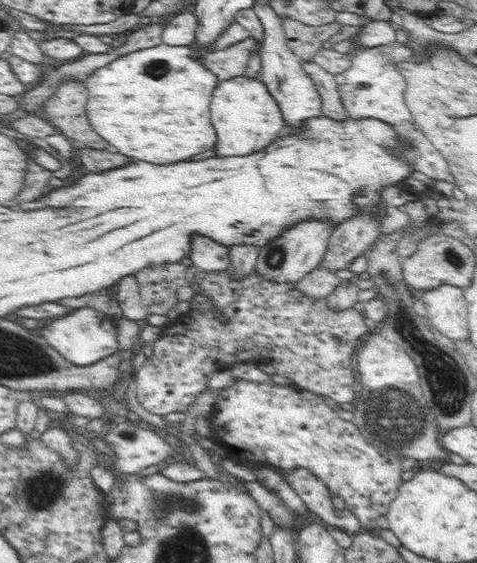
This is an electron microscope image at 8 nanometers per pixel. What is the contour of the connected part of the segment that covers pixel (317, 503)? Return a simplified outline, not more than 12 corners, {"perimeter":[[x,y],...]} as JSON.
{"perimeter":[[308,469],[275,471],[328,528],[362,530],[350,510],[335,510],[328,487]]}

